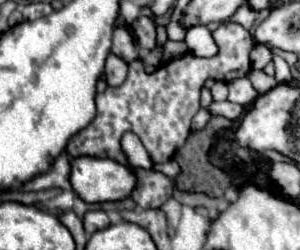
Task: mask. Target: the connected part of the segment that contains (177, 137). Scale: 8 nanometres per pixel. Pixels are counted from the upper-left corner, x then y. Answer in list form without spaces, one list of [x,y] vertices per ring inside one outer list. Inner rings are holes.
[[[222,22],[212,30],[212,38],[218,46],[218,54],[212,58],[194,56],[186,52],[180,58],[168,60],[168,64],[158,66],[154,72],[144,70],[144,62],[138,58],[130,62],[128,78],[122,86],[106,88],[106,92],[96,96],[96,118],[76,136],[72,136],[68,144],[68,154],[74,156],[98,156],[112,158],[128,166],[138,176],[136,190],[132,192],[132,200],[142,208],[160,208],[174,192],[172,179],[159,179],[159,174],[151,169],[134,168],[122,157],[120,140],[124,132],[134,132],[144,148],[148,150],[152,162],[168,162],[186,142],[190,134],[190,120],[200,108],[200,90],[208,78],[220,82],[232,82],[250,72],[250,50],[254,46],[252,36],[240,24]]]

